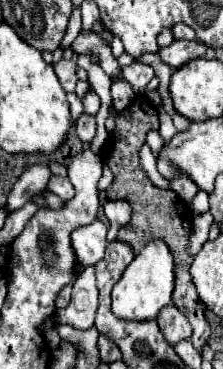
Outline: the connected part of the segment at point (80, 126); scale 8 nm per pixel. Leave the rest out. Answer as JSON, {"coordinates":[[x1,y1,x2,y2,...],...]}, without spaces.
{"coordinates":[[82,114,76,120,76,134,80,136,82,142,92,142,92,138,96,134,96,118,90,114]]}

